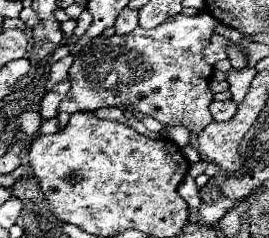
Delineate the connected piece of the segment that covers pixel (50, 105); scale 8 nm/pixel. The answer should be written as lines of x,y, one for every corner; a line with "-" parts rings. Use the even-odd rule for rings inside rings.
63,81
63,83
55,85
55,87
43,97
43,101
41,101
41,111
39,111
43,119
53,119
53,117
59,115
59,105
61,105
61,101
63,101
63,97
67,95
69,89
71,89
71,83
69,83
69,81

